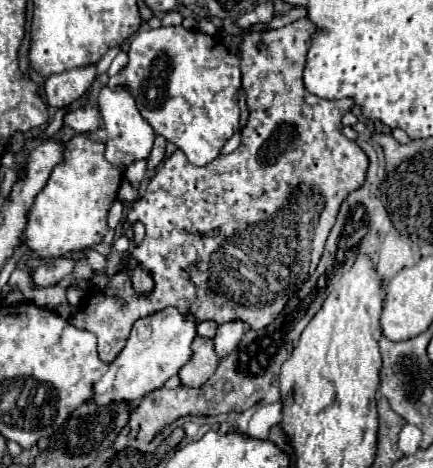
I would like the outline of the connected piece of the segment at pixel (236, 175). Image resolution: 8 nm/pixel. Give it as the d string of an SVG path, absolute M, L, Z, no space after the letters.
M300 18L280 30L270 30L270 32L252 32L252 34L246 34L244 40L242 40L242 88L246 90L246 100L248 100L248 110L250 110L250 118L242 130L242 142L240 146L224 156L220 154L218 158L214 158L210 164L206 166L192 166L186 158L184 158L184 152L182 150L176 150L170 158L166 158L158 168L156 168L156 176L150 180L148 184L148 190L146 194L132 204L130 212L128 212L128 222L134 224L134 222L142 222L146 226L146 238L140 246L136 246L134 250L130 250L130 258L134 258L152 278L154 278L154 290L148 294L148 296L138 296L130 284L130 276L128 272L124 270L116 270L108 284L100 290L90 290L90 296L86 298L86 306L76 312L74 316L68 318L68 322L76 328L82 328L82 330L88 330L92 334L96 334L98 338L98 356L102 362L112 362L116 358L116 354L120 354L120 350L124 348L126 340L128 340L128 334L130 334L130 328L132 324L138 320L138 318L146 318L146 316L152 316L156 314L158 310L164 310L168 306L172 308L178 308L182 314L192 314L196 322L206 322L206 320L212 320L216 322L218 326L226 324L226 322L244 322L250 330L262 330L266 328L284 308L284 304L288 302L290 296L294 296L302 284L308 280L308 276L312 274L312 270L316 270L318 266L318 260L322 256L322 250L324 250L324 242L326 242L326 236L330 232L330 228L334 226L334 220L336 220L336 214L338 214L338 208L342 204L342 200L356 188L362 186L364 182L364 176L366 176L366 170L368 170L368 158L366 154L348 138L344 138L340 134L340 120L344 116L344 112L352 110L354 102L350 98L342 98L342 100L322 100L322 98L316 98L314 94L308 94L308 90L304 88L304 82L302 82L302 72L304 72L304 64L306 64L306 52L308 52L308 46L310 46L310 36L312 36L312 22L308 22L308 18Z

